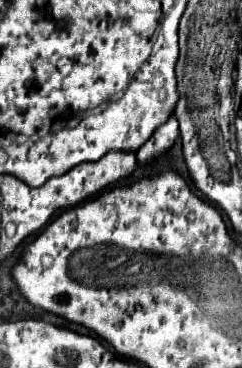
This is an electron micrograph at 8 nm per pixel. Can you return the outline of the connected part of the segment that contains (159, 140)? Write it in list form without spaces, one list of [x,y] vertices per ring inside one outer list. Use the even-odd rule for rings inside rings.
[[[169,117],[169,121],[165,125],[161,125],[161,129],[157,129],[157,133],[153,133],[153,137],[139,149],[137,161],[141,165],[149,165],[155,157],[167,153],[175,145],[177,137],[179,137],[177,119]]]

